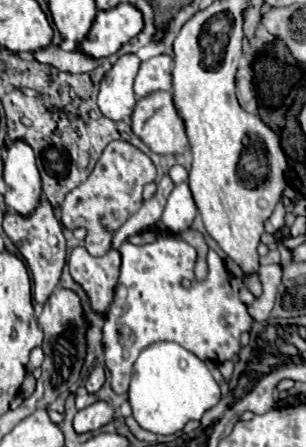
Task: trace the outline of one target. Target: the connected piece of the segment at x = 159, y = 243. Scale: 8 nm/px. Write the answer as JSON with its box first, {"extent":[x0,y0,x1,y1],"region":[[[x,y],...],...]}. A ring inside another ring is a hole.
{"extent":[102,223,254,395],"region":[[[154,223],[156,231],[156,241],[146,243],[146,245],[132,245],[130,241],[124,241],[120,245],[120,255],[122,255],[122,265],[120,265],[120,287],[122,287],[122,301],[116,297],[110,303],[110,309],[106,313],[106,323],[102,329],[102,345],[104,345],[104,363],[106,369],[110,371],[110,381],[112,389],[118,395],[124,395],[130,385],[130,375],[132,375],[132,365],[140,351],[156,341],[176,341],[184,349],[192,351],[196,357],[202,361],[228,361],[240,351],[240,335],[248,333],[252,329],[254,319],[248,315],[246,305],[238,297],[238,283],[232,281],[232,273],[228,273],[224,261],[218,257],[216,251],[208,251],[208,277],[202,283],[194,281],[194,265],[196,265],[196,249],[188,245],[182,239],[176,239],[164,223]],[[182,279],[192,279],[192,289],[182,287]]]}

